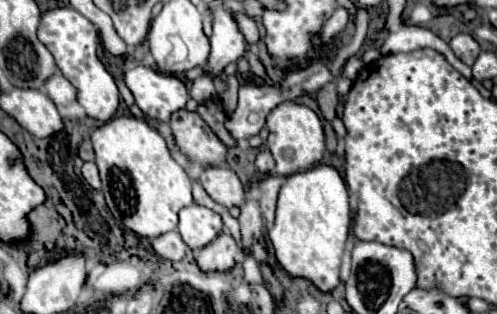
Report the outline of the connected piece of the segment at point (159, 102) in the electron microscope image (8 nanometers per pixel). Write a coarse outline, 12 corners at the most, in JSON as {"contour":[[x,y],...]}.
{"contour":[[149,66],[125,84],[149,120],[169,122],[185,108],[187,86]]}

